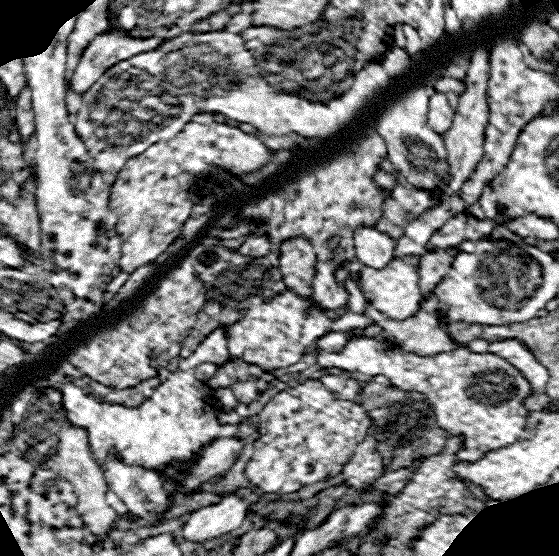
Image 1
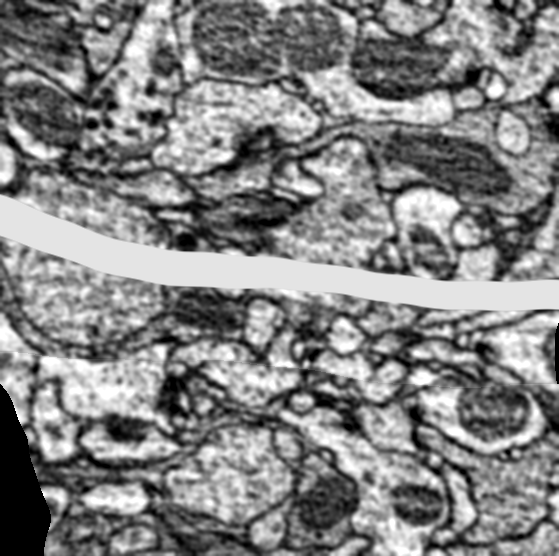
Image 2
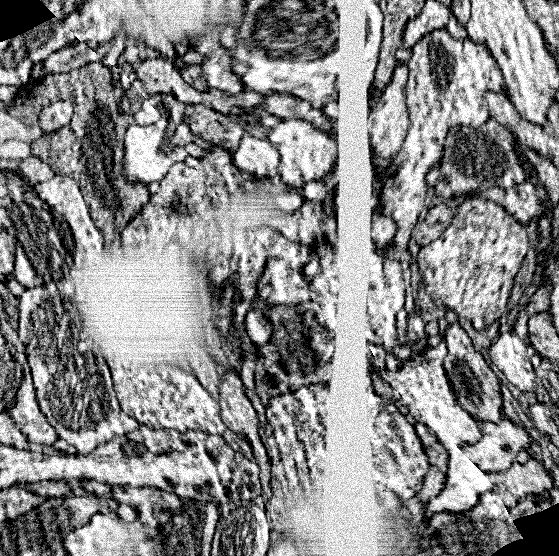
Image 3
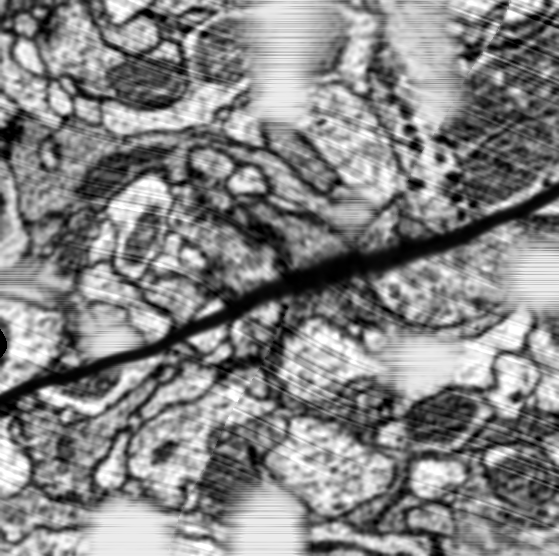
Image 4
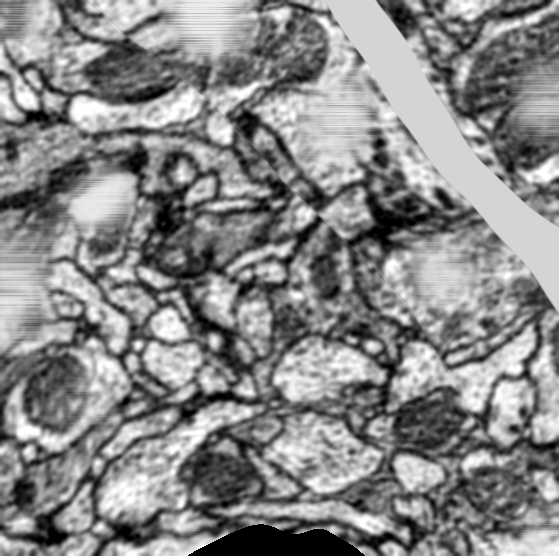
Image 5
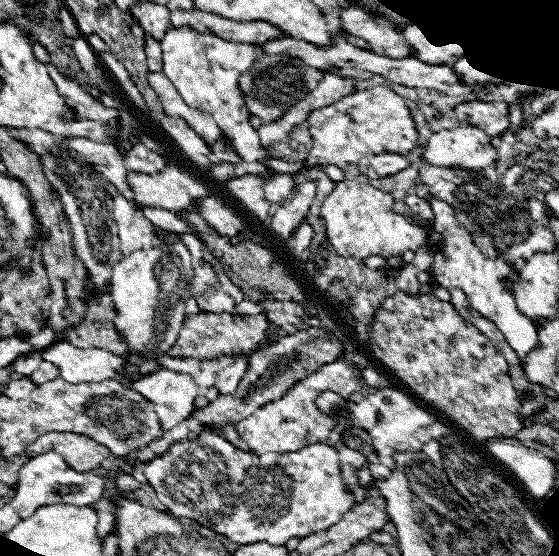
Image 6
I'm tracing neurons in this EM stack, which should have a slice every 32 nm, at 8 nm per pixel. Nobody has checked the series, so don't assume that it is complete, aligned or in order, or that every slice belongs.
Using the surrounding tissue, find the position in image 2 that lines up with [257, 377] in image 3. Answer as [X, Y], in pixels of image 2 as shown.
[193, 233]

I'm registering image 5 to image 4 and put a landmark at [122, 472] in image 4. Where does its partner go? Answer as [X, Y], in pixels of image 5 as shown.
[88, 517]

